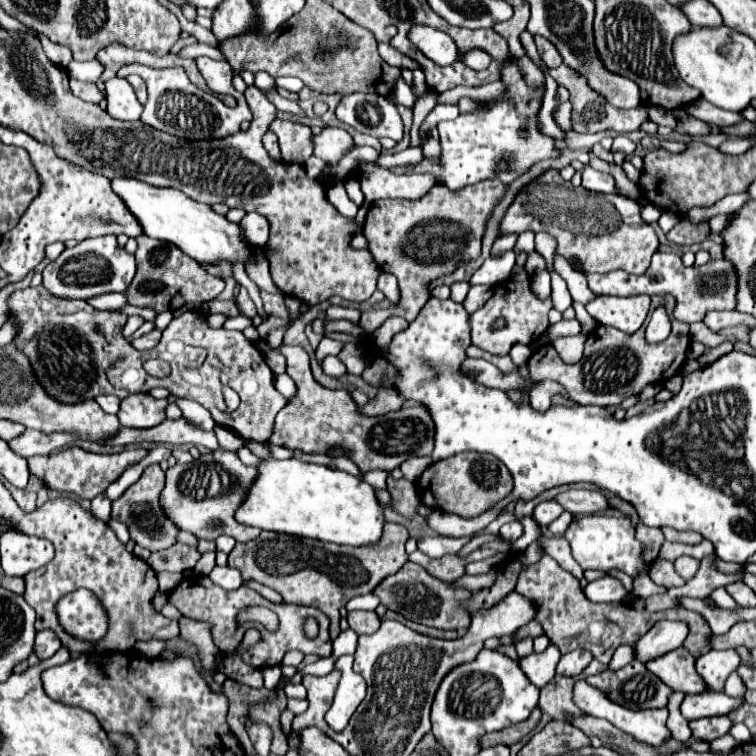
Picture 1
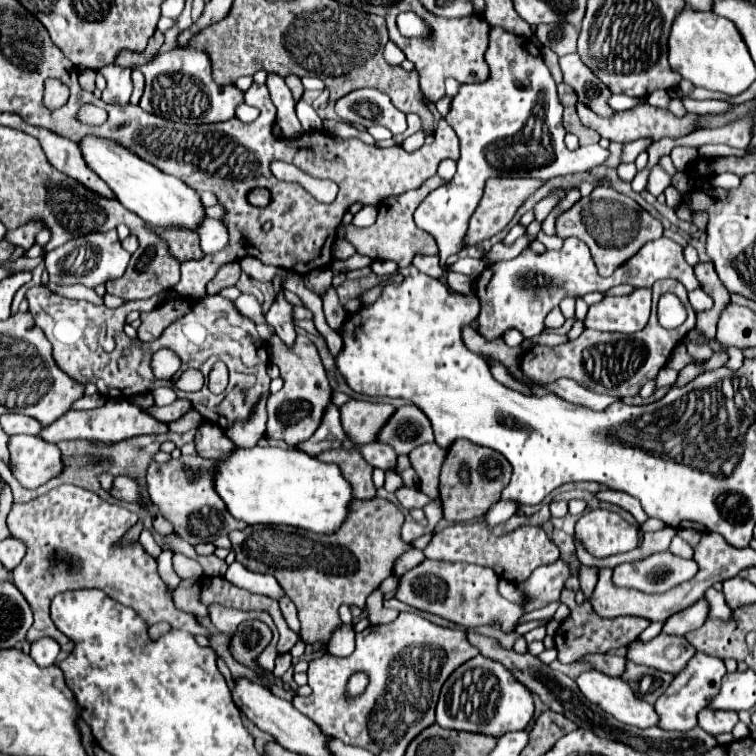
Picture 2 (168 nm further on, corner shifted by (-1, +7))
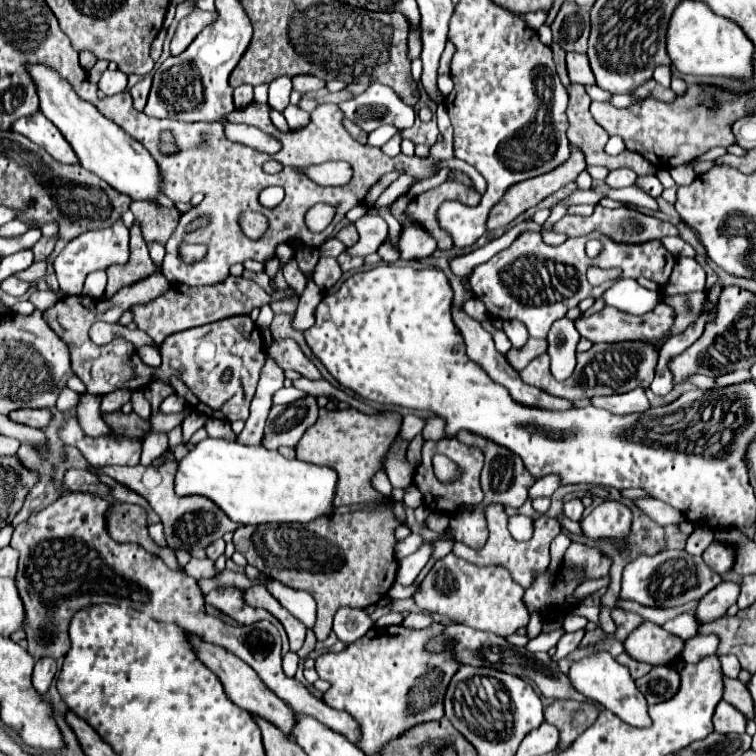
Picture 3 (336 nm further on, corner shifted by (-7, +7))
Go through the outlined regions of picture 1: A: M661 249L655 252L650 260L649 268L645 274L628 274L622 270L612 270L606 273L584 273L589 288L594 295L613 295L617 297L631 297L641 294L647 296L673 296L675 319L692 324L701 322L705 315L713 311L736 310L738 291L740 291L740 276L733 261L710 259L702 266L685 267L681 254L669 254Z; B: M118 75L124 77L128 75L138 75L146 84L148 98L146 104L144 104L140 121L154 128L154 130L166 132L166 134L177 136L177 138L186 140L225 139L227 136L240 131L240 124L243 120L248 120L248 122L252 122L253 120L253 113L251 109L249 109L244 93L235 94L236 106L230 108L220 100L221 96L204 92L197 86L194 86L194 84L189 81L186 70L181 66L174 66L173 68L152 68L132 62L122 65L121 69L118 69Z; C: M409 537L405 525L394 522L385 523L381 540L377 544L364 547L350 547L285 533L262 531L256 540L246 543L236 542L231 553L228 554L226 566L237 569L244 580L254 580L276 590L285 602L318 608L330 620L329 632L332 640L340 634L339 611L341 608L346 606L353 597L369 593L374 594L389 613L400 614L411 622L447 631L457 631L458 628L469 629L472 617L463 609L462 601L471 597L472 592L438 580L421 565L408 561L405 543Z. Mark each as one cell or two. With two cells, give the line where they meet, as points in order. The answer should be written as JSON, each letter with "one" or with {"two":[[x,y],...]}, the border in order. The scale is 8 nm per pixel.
{"A":"one","B":"one","C":{"two":[[407,561],[397,571],[385,575],[376,584],[372,592]]}}

